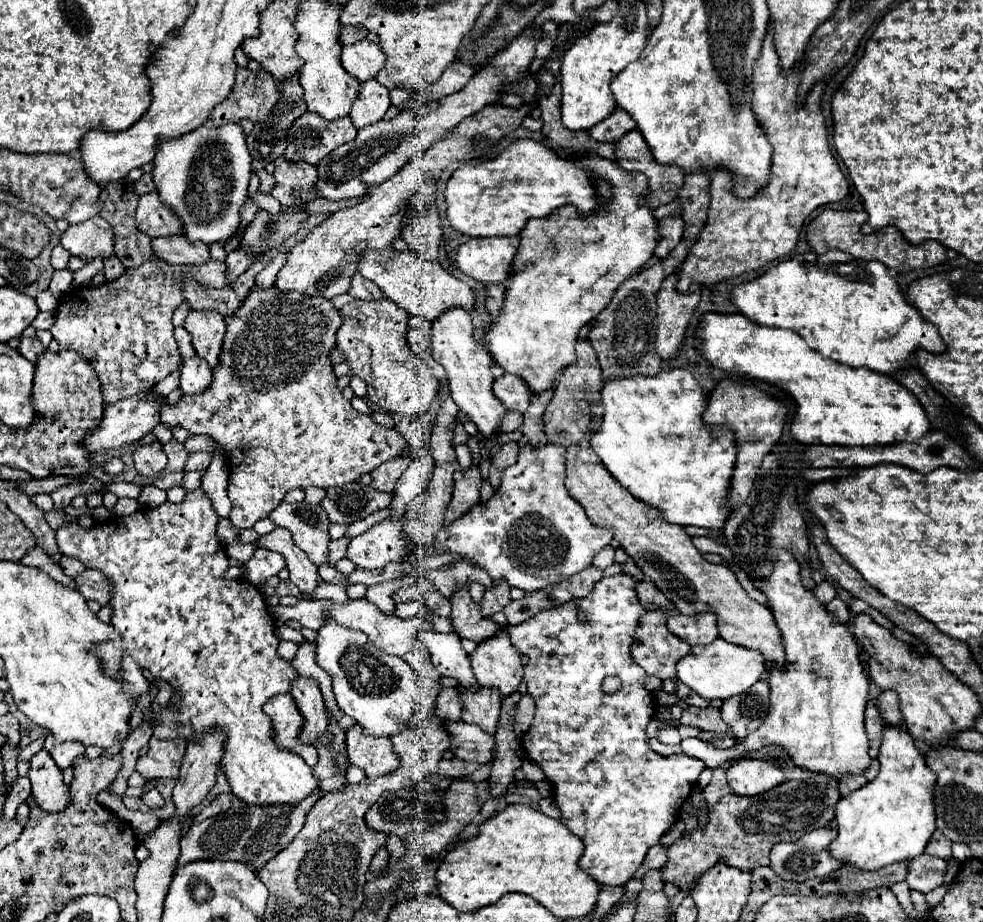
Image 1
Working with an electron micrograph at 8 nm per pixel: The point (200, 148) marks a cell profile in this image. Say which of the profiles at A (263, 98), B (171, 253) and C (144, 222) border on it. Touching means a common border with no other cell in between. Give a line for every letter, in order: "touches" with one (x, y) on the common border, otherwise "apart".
A: touches (222, 125)
B: touches (195, 241)
C: touches (172, 209)

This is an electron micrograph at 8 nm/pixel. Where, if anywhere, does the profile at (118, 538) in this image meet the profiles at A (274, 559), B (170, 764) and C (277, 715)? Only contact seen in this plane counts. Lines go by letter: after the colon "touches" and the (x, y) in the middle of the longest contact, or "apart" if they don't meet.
A: touches (252, 584)
B: touches (170, 738)
C: touches (274, 730)

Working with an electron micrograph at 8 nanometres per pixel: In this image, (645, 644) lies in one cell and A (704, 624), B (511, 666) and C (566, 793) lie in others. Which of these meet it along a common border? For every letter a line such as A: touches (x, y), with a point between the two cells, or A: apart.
A: touches (675, 634)
B: apart
C: touches (634, 642)

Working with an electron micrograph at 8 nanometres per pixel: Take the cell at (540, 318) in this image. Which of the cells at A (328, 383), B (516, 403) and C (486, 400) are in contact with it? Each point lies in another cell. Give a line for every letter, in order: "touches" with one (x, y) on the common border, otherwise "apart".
A: apart
B: touches (523, 379)
C: touches (490, 354)

